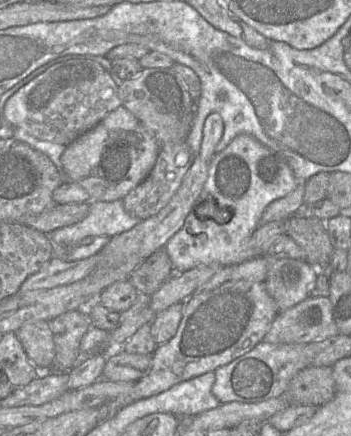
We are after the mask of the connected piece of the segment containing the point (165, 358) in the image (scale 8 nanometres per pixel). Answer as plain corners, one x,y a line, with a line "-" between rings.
229,281
212,290
194,293
185,302
176,334
153,352
148,373
134,383
128,395
101,406
104,419
131,402
159,394
207,372
215,372
246,354
263,341
279,312
264,282

